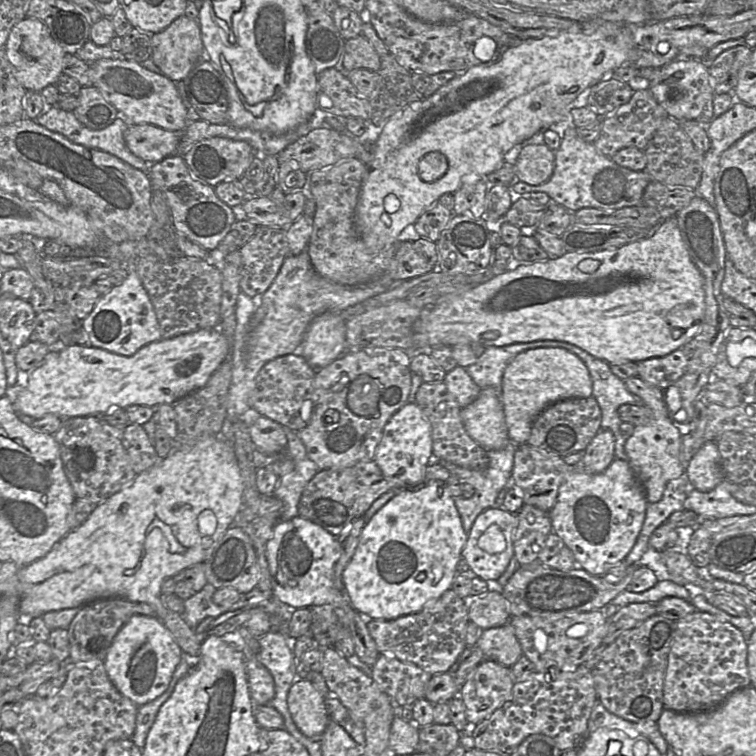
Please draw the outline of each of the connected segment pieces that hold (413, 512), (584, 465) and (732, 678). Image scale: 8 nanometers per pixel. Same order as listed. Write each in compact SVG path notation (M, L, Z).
M444 481L400 490L362 529L355 553L343 572L344 589L351 605L373 619L393 620L420 612L452 587L456 568L467 542L462 520Z
M601 429L588 444L580 467L590 474L602 473L615 459L615 438L611 431Z
M701 611L676 621L663 686L664 709L680 713L708 711L721 704L734 691L750 684L747 642L738 628L731 623L720 621L715 615Z

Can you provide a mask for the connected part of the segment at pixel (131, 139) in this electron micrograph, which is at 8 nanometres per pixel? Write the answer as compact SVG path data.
M130 124L124 139L135 156L151 165L176 153L182 132L152 124Z

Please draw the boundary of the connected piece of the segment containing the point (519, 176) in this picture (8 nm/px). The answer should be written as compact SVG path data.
M522 143L514 168L516 180L530 185L541 185L547 182L555 168L555 151L545 143Z

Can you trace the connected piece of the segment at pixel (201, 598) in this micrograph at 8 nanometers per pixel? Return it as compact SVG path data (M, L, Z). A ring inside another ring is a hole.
M209 582L194 595L184 600L184 613L181 615L191 629L196 629L200 622L207 617L219 617L230 611L213 602L212 596L216 588Z

